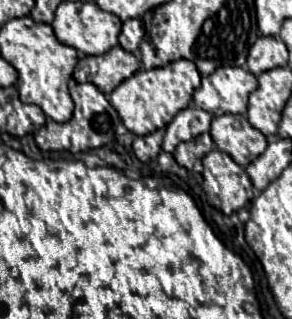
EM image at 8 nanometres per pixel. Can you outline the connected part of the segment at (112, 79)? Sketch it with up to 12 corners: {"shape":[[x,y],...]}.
{"shape":[[116,46],[84,56],[76,82],[110,94],[140,68],[140,60]]}

